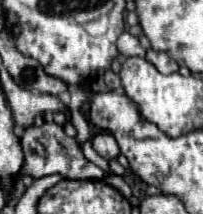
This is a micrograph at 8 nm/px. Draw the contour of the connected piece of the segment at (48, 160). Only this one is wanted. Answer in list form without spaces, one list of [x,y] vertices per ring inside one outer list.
[[[43,122],[41,126],[27,126],[23,136],[21,136],[21,148],[23,148],[23,156],[25,162],[19,170],[19,174],[27,174],[31,178],[41,178],[41,176],[49,176],[49,174],[61,174],[63,178],[71,178],[71,180],[101,180],[103,178],[103,170],[99,166],[95,166],[93,162],[89,162],[81,148],[77,146],[75,138],[69,138],[61,126],[57,126],[55,122]]]

